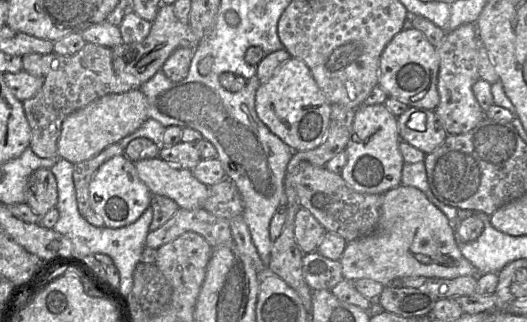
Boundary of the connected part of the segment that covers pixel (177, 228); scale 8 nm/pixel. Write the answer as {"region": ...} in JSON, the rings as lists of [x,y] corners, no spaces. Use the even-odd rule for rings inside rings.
{"region":[[[179,208],[164,225],[148,233],[146,246],[156,250],[187,231],[201,235],[212,248],[233,244],[230,220],[217,217],[204,208]]]}

